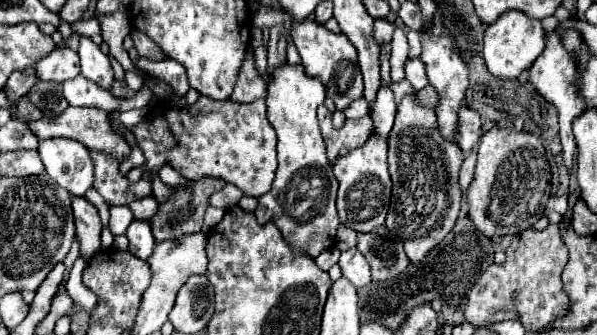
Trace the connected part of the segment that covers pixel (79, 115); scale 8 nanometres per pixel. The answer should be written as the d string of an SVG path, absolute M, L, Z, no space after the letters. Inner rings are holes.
M68 107L64 113L60 113L58 117L42 117L38 121L30 121L28 123L30 131L38 137L38 139L50 139L50 137L68 137L68 139L74 139L90 149L98 149L98 151L110 151L116 159L124 161L128 155L130 155L130 147L128 143L116 135L112 129L110 129L110 119L108 119L108 113L106 111L98 111L98 109L92 109L92 107Z

